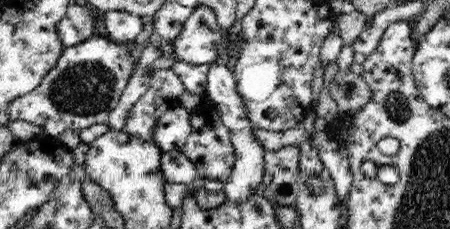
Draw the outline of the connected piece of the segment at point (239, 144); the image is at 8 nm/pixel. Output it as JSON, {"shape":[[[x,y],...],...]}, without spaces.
{"shape":[[[214,62],[210,65],[210,71],[206,73],[206,92],[207,99],[210,99],[216,114],[220,116],[222,123],[231,133],[231,142],[235,151],[235,163],[233,170],[227,181],[224,183],[224,195],[228,200],[236,203],[244,203],[252,196],[260,193],[259,185],[264,177],[264,155],[265,149],[260,140],[256,140],[254,127],[248,121],[245,115],[244,106],[241,105],[240,94],[236,92],[236,78],[230,69],[230,66],[221,66]]]}

